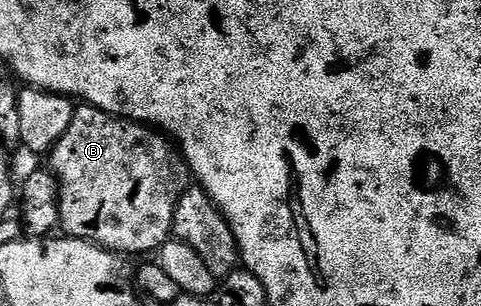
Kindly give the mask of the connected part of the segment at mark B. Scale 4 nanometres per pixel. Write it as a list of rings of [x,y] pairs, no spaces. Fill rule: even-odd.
[[[79,103],[75,107],[72,126],[68,126],[64,138],[60,138],[60,142],[54,147],[53,152],[49,153],[48,160],[51,160],[49,163],[52,165],[52,171],[58,177],[58,193],[60,194],[58,205],[60,206],[60,218],[62,219],[61,231],[71,239],[87,240],[90,243],[98,244],[102,248],[108,249],[110,252],[115,252],[128,258],[140,254],[150,253],[151,255],[166,244],[173,233],[176,206],[192,180],[190,165],[187,164],[186,157],[161,131],[144,124],[137,124],[135,120],[123,120],[121,116],[113,116],[104,110],[92,107],[91,104]]]

